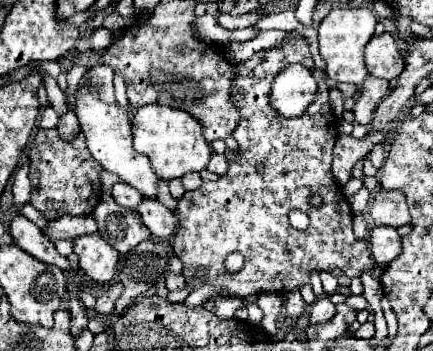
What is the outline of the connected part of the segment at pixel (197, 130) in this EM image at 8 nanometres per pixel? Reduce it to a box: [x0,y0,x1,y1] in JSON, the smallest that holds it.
[131,103,211,181]

